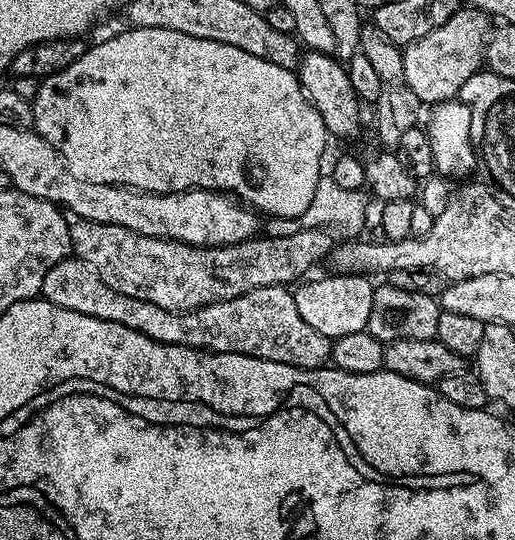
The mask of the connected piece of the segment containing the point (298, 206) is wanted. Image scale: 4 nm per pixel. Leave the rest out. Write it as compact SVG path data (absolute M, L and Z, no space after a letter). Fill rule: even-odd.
M126 27L123 33L118 33L115 37L100 42L99 45L91 44L86 53L80 55L80 59L76 59L76 63L72 63L72 67L68 67L64 71L56 71L51 77L41 78L36 95L32 99L32 104L34 106L33 128L63 157L64 163L68 165L73 175L78 175L80 179L88 180L91 183L124 185L129 189L142 190L148 193L185 193L189 189L212 189L231 194L259 214L266 213L267 218L272 218L298 217L303 213L308 207L308 203L312 203L312 195L316 195L318 182L324 176L322 156L326 153L328 134L324 127L324 119L320 119L316 107L311 105L309 97L302 92L302 89L238 89L238 69L230 69L230 57L222 57L222 43L216 43L212 39L196 39L196 35L184 35L184 31L168 31L164 27L144 27L143 29ZM270 101L282 101L282 113L278 113L278 109L270 109Z

